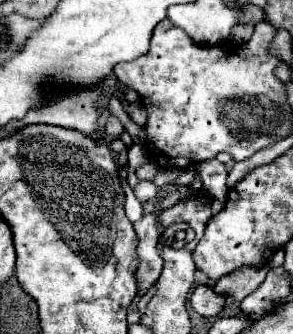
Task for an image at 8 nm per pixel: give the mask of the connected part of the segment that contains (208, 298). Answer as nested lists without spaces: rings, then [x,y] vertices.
[[[199,285],[193,295],[191,295],[191,307],[201,315],[201,317],[215,317],[225,305],[225,295],[215,293],[207,285]]]

